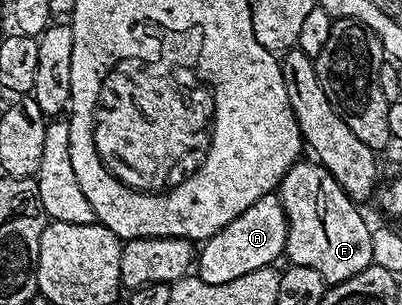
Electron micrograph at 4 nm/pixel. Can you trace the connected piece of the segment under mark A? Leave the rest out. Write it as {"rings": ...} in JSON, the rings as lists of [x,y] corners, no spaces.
{"rings":[[[275,193],[262,196],[199,247],[198,277],[206,284],[230,284],[238,276],[272,266],[275,258],[284,254],[287,235],[288,221],[279,197]]]}

